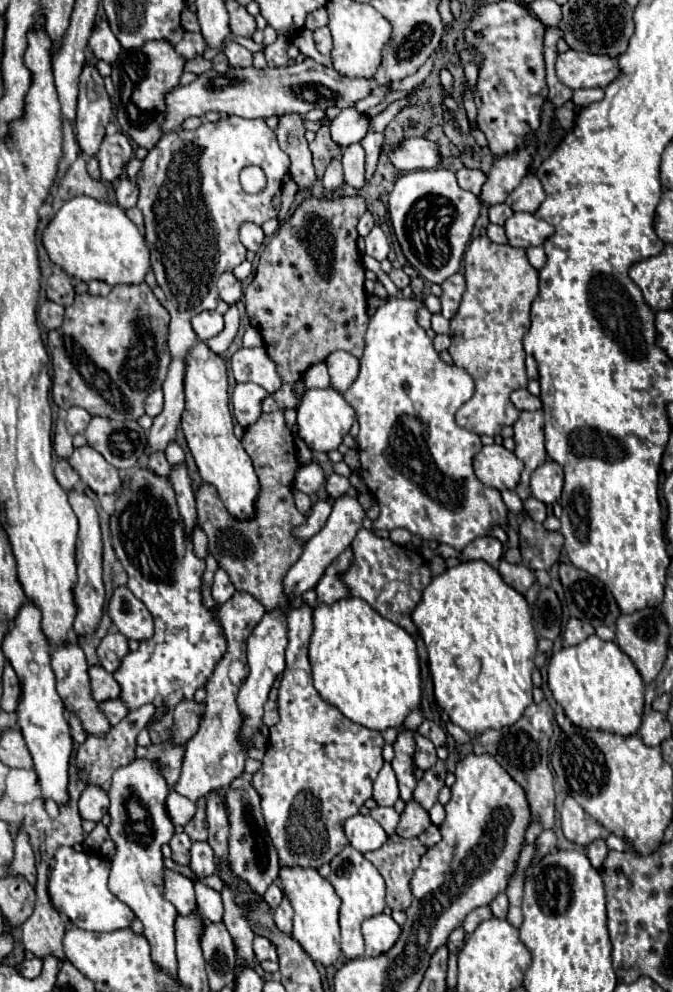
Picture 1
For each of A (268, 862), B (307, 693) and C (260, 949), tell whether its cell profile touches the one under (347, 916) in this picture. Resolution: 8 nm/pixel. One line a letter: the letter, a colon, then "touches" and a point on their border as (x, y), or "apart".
A: apart
B: touches (339, 852)
C: apart

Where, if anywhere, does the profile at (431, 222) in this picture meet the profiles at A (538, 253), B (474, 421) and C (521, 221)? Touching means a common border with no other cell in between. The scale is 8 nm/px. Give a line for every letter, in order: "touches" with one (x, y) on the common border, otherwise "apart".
A: apart
B: touches (464, 252)
C: apart

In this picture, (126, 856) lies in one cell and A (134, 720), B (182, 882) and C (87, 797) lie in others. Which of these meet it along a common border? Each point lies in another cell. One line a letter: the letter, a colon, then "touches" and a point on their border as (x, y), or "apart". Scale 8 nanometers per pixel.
A: touches (116, 770)
B: touches (164, 897)
C: touches (109, 802)

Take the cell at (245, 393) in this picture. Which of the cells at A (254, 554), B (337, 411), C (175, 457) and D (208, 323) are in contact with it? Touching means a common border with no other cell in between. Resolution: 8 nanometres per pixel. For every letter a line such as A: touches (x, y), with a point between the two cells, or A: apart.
A: touches (254, 421)
B: apart
C: apart
D: apart

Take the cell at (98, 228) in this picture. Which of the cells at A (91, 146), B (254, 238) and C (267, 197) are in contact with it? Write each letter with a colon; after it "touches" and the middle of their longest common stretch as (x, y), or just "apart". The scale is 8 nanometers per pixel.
A: apart
B: apart
C: touches (148, 249)

